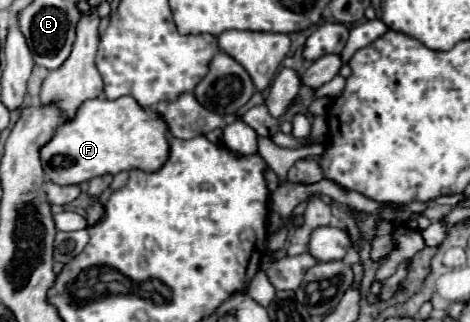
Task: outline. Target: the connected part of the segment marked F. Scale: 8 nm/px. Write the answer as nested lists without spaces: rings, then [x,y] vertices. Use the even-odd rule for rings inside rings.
[[[120,97],[120,99],[88,99],[84,101],[76,115],[70,121],[64,121],[54,137],[40,147],[40,161],[44,169],[44,177],[56,185],[78,185],[82,181],[90,181],[98,175],[116,175],[120,171],[130,169],[158,169],[162,161],[166,161],[168,153],[168,133],[166,125],[158,121],[158,113],[142,109],[132,97]]]

